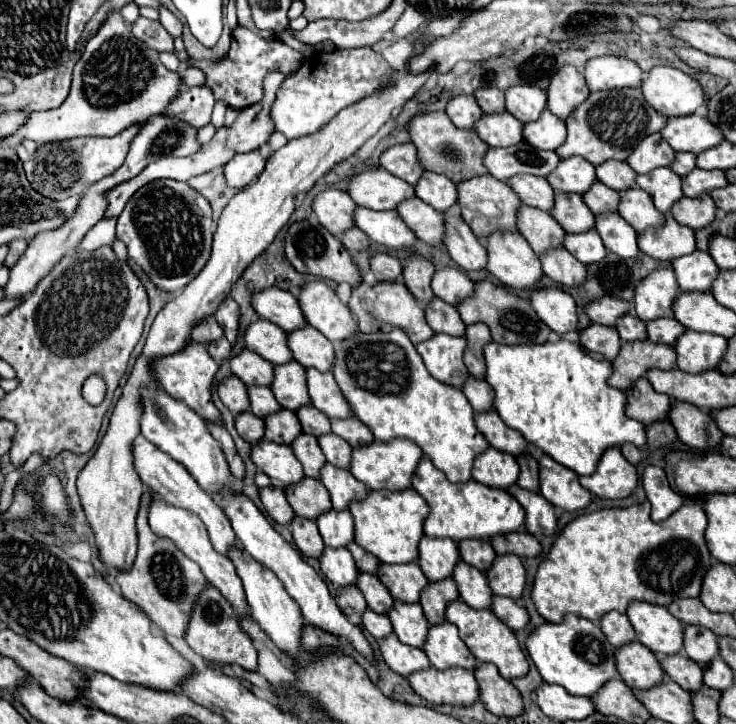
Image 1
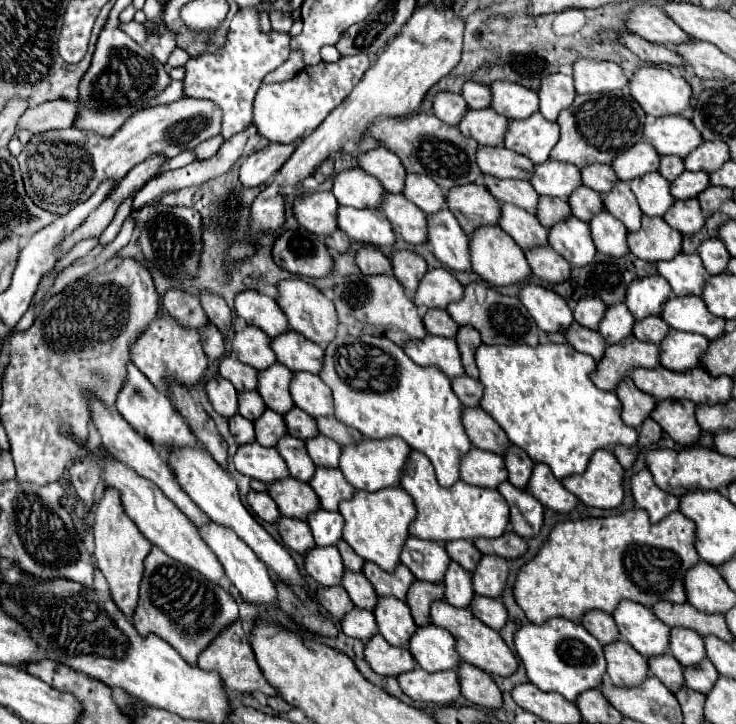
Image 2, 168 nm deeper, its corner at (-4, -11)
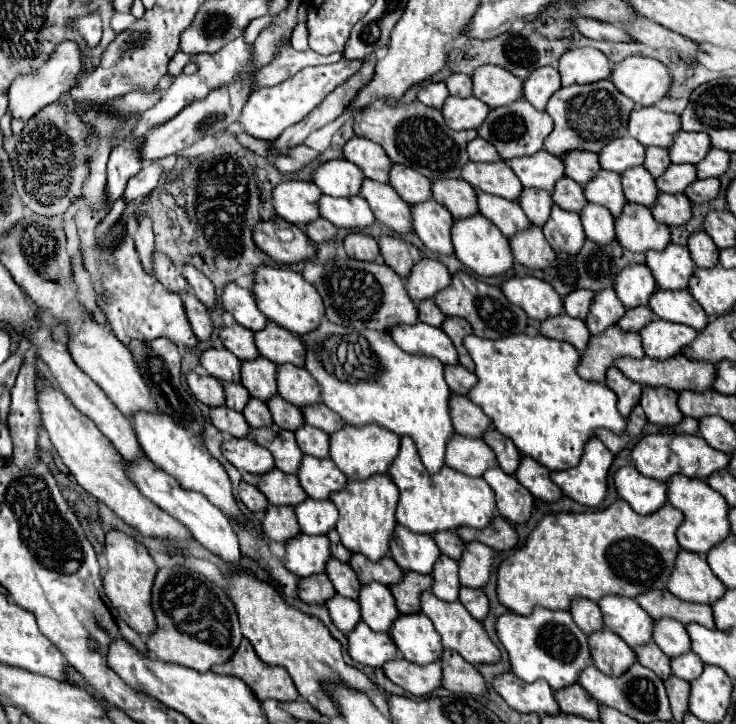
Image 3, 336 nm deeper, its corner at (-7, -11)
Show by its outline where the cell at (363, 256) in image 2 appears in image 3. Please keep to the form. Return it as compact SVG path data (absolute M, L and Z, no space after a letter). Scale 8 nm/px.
M350 232L342 240L342 246L350 258L362 262L374 262L378 258L378 242L364 232Z

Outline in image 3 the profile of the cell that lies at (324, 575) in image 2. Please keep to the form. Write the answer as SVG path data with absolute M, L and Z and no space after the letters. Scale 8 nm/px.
M298 534L286 542L284 566L300 578L324 572L328 558L330 558L330 544L326 536Z

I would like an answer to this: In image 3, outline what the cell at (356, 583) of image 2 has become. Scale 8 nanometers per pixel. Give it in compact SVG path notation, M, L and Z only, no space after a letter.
M328 558L326 562L326 576L330 578L330 582L334 584L336 592L340 592L346 598L354 598L358 594L360 582L354 576L354 572L348 568L348 564L342 564L340 560Z

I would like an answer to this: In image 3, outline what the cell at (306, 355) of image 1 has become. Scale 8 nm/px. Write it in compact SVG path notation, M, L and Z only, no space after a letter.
M268 322L266 328L254 332L254 344L260 356L272 360L274 364L294 364L302 366L302 340L286 328Z

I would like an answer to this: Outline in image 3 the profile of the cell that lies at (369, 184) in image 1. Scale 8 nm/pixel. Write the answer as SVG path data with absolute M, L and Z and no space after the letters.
M334 158L314 168L312 182L328 196L356 196L362 186L362 172L346 158Z

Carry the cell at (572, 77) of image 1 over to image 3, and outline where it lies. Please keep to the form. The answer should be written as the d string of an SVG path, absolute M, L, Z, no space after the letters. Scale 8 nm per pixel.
M536 68L534 72L530 72L530 76L522 82L522 92L524 98L538 110L546 108L546 100L550 100L550 96L560 88L560 80L558 80L558 70L556 68Z

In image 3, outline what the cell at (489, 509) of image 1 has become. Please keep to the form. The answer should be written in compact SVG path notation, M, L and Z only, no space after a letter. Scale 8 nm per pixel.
M410 436L400 438L400 452L388 466L388 474L400 490L396 522L408 526L412 532L434 534L440 530L456 530L460 526L486 528L486 524L490 524L492 516L496 514L494 494L490 492L486 480L470 478L448 466L444 466L438 474L428 474L418 460L418 452Z

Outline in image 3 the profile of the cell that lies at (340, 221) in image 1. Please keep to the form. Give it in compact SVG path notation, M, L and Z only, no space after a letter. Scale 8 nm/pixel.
M286 180L272 188L272 204L280 218L302 228L302 224L318 218L318 208L314 208L314 200L318 200L322 192L314 182L302 180Z

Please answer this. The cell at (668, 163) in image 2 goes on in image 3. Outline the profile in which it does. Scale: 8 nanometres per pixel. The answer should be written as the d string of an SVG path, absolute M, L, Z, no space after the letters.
M646 148L646 156L644 156L644 168L654 176L662 176L664 168L670 166L670 158L668 158L668 150L666 148Z

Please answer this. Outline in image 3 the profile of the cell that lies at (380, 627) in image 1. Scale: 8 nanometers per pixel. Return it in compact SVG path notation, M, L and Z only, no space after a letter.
M334 594L330 600L326 600L326 608L330 612L330 618L332 618L334 626L342 632L350 632L350 628L354 628L354 624L360 622L356 600Z

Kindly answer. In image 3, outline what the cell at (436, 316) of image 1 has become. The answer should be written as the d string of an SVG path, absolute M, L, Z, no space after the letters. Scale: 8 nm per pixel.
M422 300L420 306L418 306L418 318L424 322L424 324L430 324L430 326L436 326L440 328L442 324L442 318L446 318L440 308L434 304L434 300Z

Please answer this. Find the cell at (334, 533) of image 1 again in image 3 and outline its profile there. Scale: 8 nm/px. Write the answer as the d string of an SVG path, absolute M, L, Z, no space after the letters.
M306 498L294 506L294 512L304 534L326 534L338 520L338 510L330 500Z

